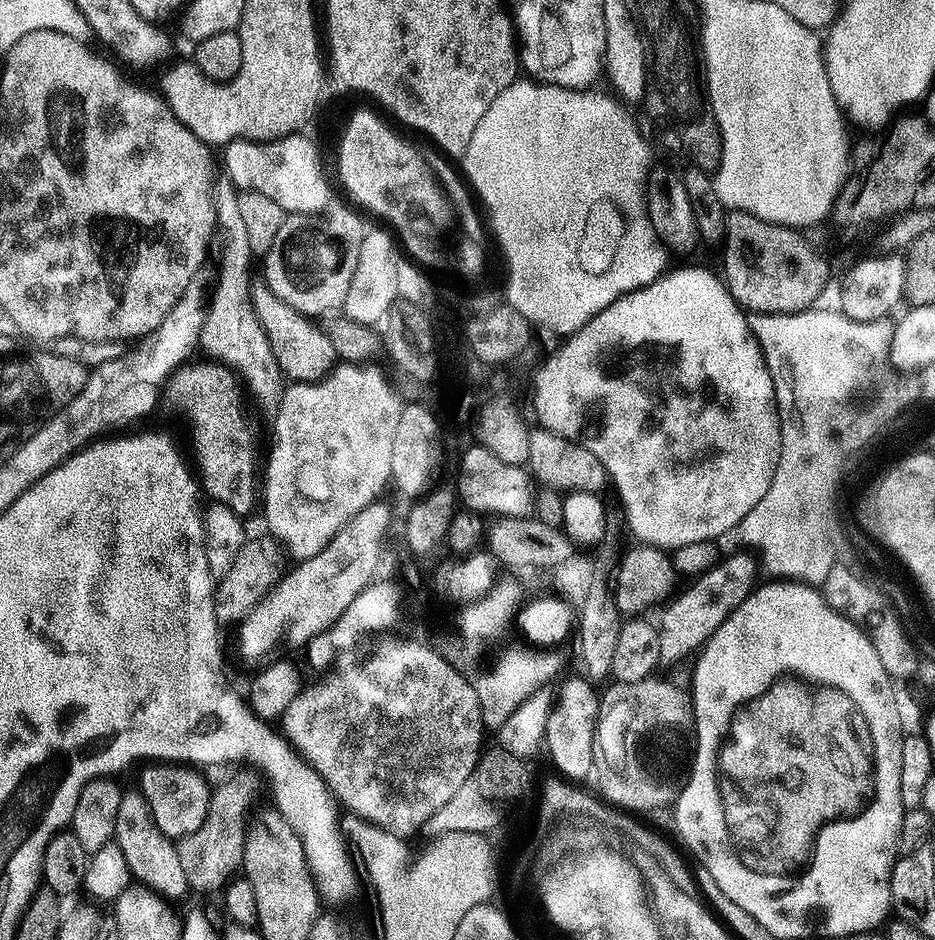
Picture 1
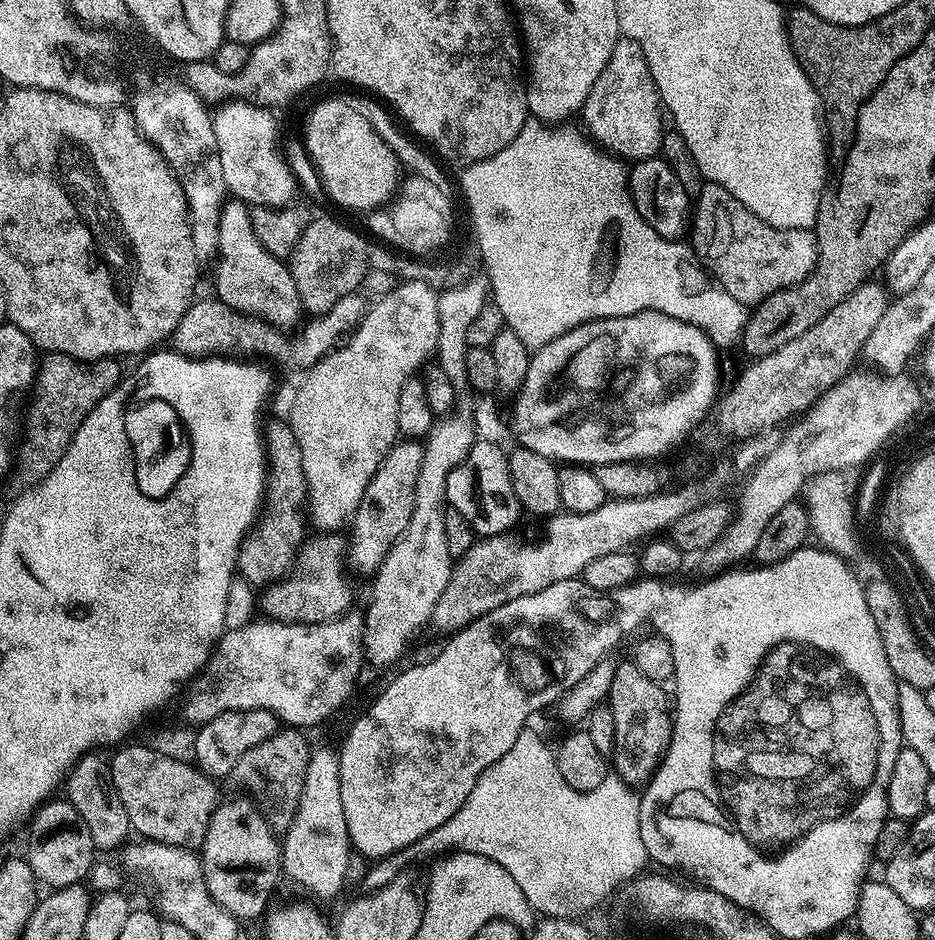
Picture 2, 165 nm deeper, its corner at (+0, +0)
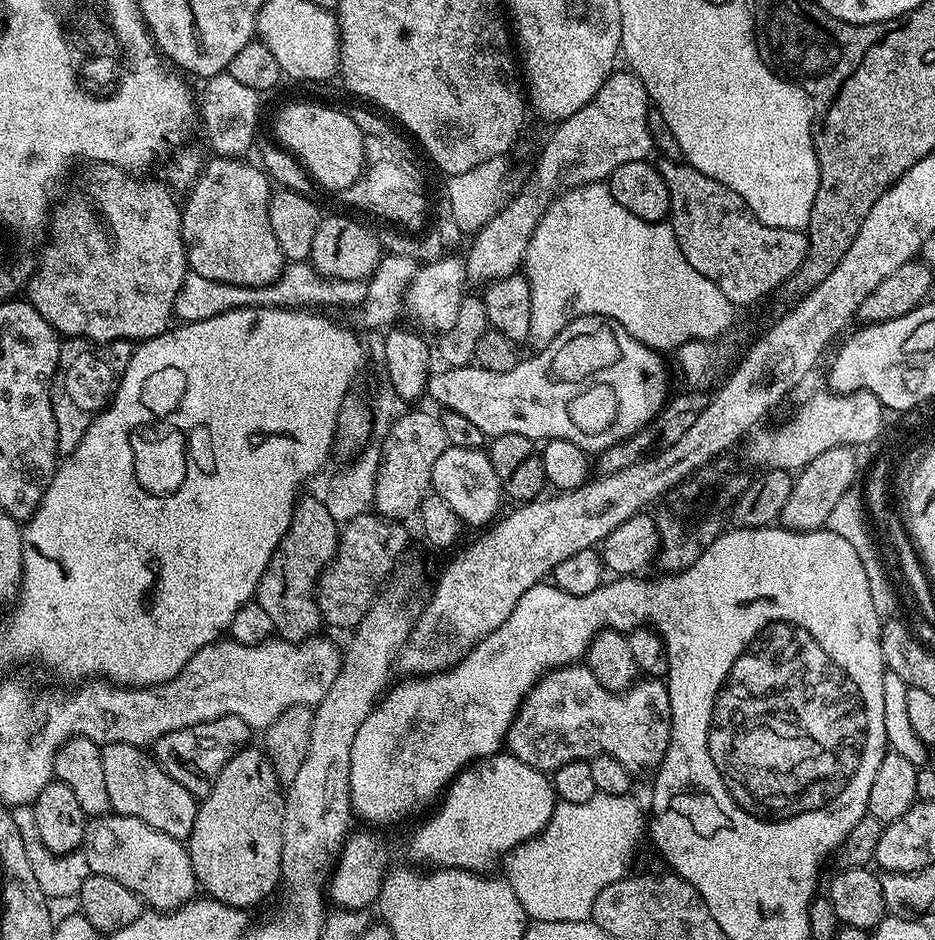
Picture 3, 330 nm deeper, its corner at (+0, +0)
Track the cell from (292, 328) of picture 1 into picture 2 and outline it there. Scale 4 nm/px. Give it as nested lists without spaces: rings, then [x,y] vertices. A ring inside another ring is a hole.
[[[232,198],[225,203],[221,212],[217,255],[214,264],[215,299],[234,310],[257,316],[281,330],[295,329],[301,323],[302,305],[298,286],[294,286],[292,269],[281,257],[270,254],[270,250],[266,250],[258,238],[254,238],[254,226],[250,226],[250,208],[242,200]]]

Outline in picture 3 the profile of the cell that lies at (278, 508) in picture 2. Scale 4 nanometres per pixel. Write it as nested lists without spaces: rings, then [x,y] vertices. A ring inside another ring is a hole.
[[[306,496],[297,499],[290,526],[274,550],[254,597],[255,607],[264,610],[273,622],[275,635],[293,642],[301,642],[321,631],[316,585],[320,583],[325,568],[336,559],[336,547],[340,541],[338,523],[326,510],[323,499]]]

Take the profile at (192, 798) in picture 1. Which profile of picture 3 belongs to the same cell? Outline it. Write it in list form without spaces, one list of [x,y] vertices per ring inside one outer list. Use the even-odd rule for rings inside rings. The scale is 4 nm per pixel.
[[[106,744],[100,749],[102,771],[106,777],[106,790],[110,793],[110,809],[117,816],[142,818],[146,826],[170,834],[170,838],[184,842],[194,830],[194,818],[198,807],[197,797],[190,794],[162,766],[155,755],[148,756],[143,747],[134,744]]]

